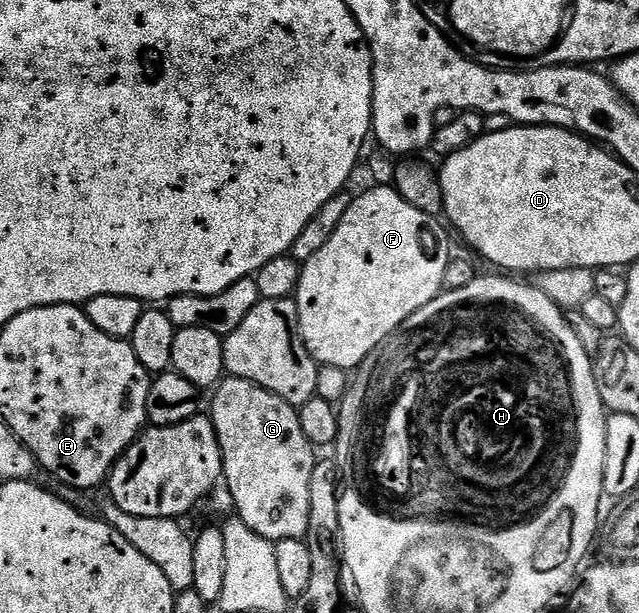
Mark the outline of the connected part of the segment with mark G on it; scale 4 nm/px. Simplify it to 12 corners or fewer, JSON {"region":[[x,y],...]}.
{"region":[[226,377],[208,414],[237,518],[305,540],[316,448],[288,401]]}

